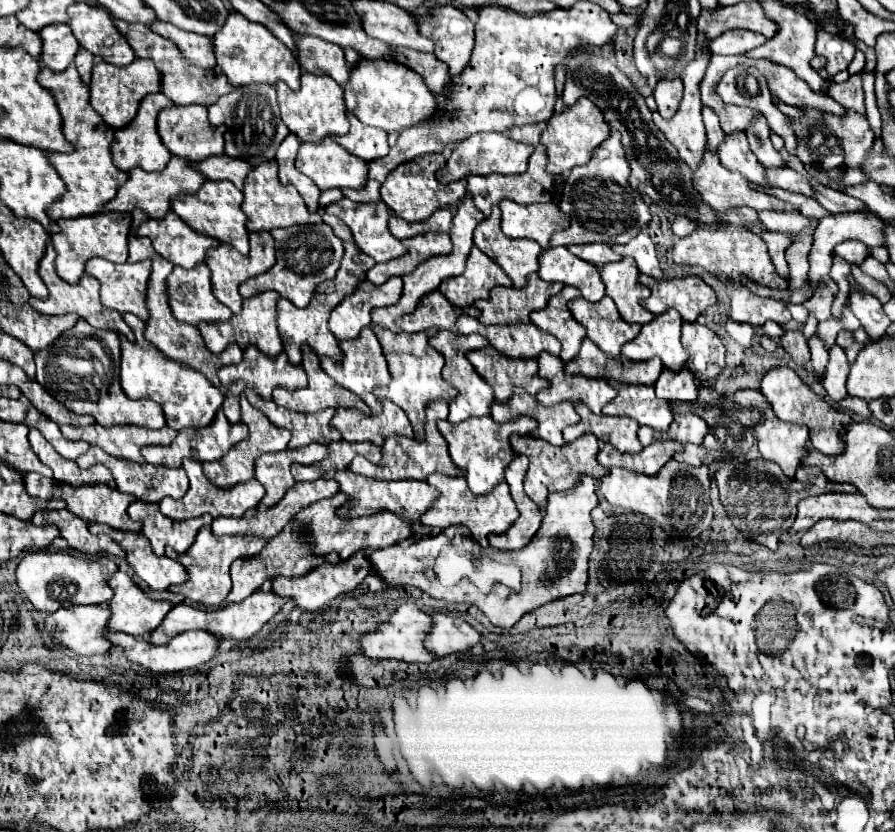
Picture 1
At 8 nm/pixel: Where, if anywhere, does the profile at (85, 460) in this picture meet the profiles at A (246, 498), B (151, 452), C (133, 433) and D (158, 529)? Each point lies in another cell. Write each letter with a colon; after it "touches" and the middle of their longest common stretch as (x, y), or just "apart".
A: touches (187, 488)
B: touches (156, 465)
C: touches (117, 457)
D: touches (147, 501)

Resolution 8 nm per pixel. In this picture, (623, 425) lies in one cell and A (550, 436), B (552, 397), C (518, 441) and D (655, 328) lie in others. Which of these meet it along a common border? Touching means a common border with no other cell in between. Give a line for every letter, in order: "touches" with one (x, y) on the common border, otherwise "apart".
A: touches (571, 425)
B: touches (587, 406)
C: touches (582, 435)
D: apart

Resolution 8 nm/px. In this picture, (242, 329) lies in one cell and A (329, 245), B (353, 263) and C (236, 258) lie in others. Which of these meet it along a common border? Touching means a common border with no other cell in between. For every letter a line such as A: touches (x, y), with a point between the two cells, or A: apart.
A: touches (264, 291)
B: touches (276, 324)
C: touches (240, 309)

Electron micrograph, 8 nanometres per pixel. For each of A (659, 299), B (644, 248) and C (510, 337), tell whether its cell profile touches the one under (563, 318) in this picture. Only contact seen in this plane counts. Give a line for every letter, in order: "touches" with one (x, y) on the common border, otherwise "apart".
A: apart
B: apart
C: touches (549, 333)

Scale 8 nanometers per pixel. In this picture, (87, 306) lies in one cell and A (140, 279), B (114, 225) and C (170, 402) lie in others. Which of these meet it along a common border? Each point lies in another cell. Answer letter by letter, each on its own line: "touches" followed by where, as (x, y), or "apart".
A: touches (99, 296)
B: touches (55, 270)
C: touches (131, 331)

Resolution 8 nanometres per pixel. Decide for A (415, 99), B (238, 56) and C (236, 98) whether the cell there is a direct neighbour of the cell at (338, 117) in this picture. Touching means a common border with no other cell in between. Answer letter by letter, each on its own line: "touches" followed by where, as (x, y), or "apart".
A: touches (344, 101)
B: touches (288, 85)
C: touches (279, 110)

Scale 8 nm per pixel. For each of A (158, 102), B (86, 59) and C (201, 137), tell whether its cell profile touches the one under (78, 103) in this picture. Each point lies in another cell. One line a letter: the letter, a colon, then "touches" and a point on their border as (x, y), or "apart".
A: touches (111, 156)
B: touches (79, 75)
C: apart

